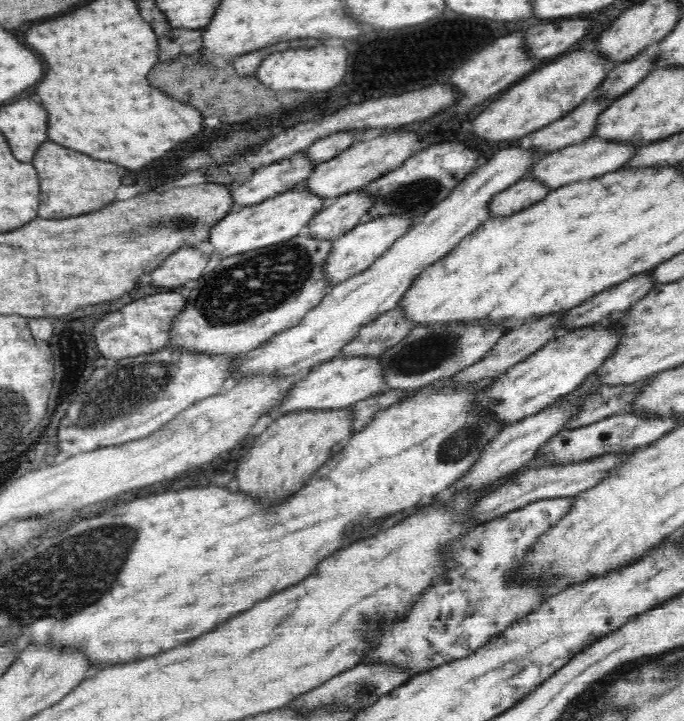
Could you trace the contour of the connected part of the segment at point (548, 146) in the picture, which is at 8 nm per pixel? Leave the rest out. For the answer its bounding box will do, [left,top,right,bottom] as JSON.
[530,94,605,154]

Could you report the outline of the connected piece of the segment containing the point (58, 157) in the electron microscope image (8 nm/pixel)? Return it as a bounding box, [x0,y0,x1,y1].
[32,142,120,218]

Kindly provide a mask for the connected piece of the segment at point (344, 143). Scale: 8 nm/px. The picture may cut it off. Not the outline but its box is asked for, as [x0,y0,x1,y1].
[305,132,361,165]

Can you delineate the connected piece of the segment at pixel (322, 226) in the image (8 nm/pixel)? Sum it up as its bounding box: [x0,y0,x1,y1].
[305,189,372,241]

